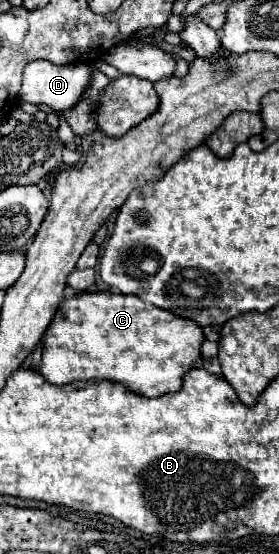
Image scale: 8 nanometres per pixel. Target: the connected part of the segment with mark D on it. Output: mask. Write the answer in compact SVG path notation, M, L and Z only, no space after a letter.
M31 61L31 65L25 67L23 71L23 83L21 83L21 91L19 91L19 101L27 101L27 103L41 103L47 105L55 111L65 111L69 107L73 107L91 77L91 69L85 63L75 63L75 65L53 65L49 61Z

